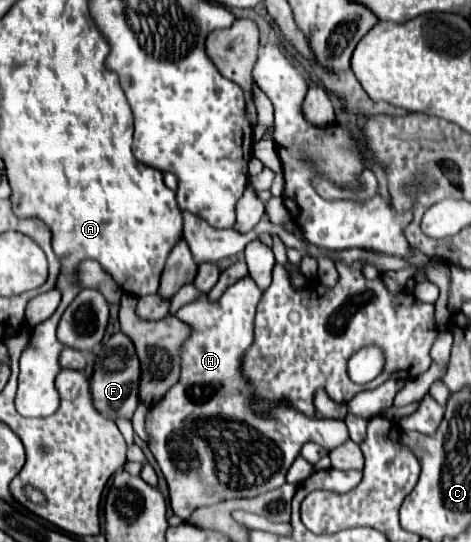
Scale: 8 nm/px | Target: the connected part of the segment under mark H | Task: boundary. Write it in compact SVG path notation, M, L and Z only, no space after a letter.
M245 275L235 285L231 285L217 303L201 297L177 311L177 317L191 325L193 333L181 347L181 379L169 389L165 399L147 413L147 431L151 435L151 453L155 455L169 485L171 509L183 521L197 507L213 505L227 499L249 499L281 487L291 463L297 459L301 447L307 441L333 451L349 439L344 420L305 417L287 405L279 405L271 417L253 415L249 407L249 385L241 375L241 359L253 343L253 319L261 295L263 293L257 283L249 275Z

